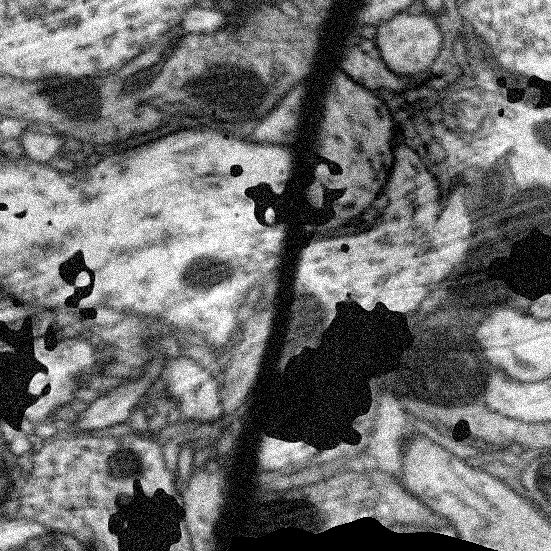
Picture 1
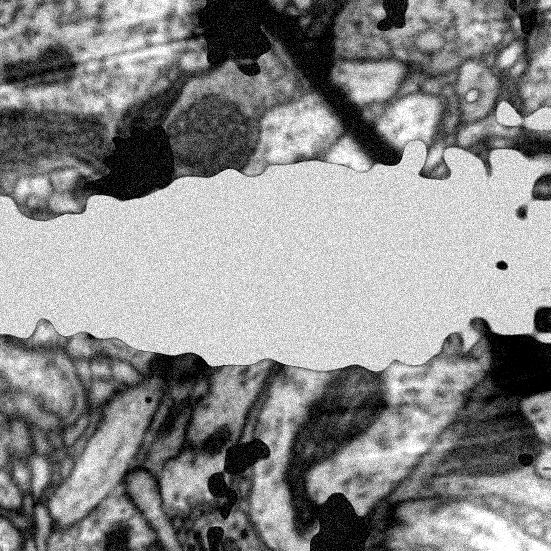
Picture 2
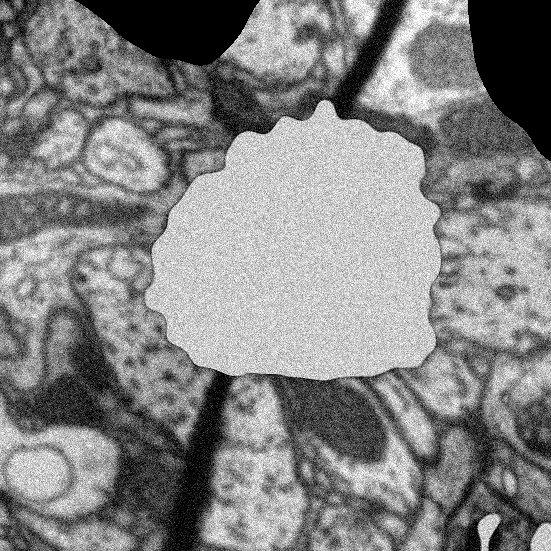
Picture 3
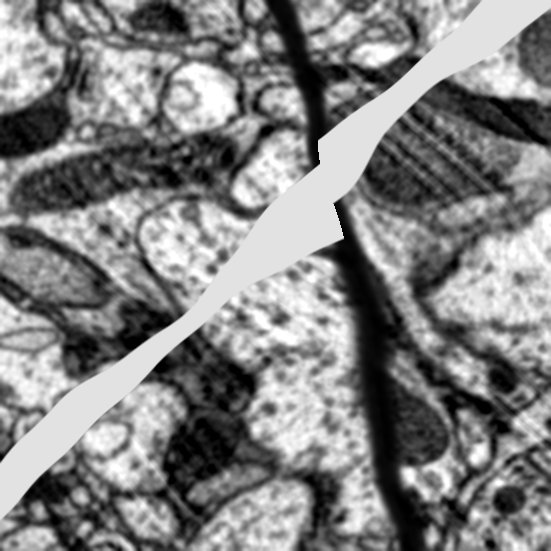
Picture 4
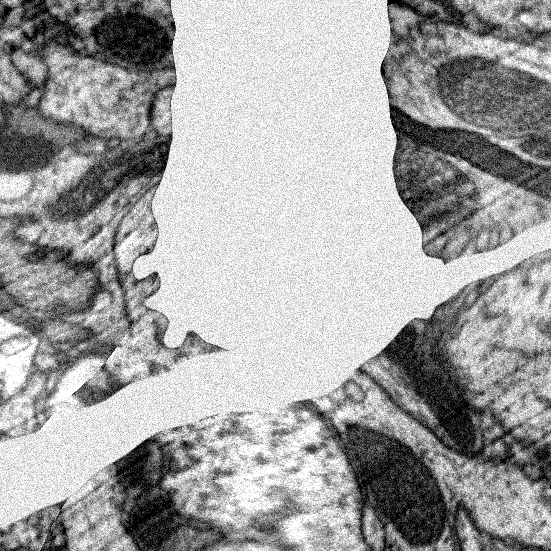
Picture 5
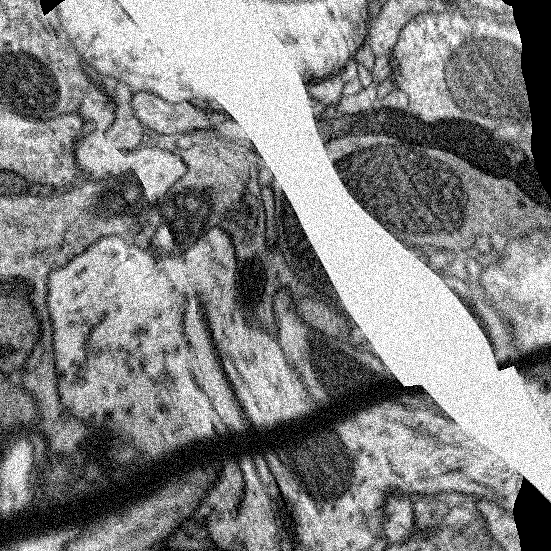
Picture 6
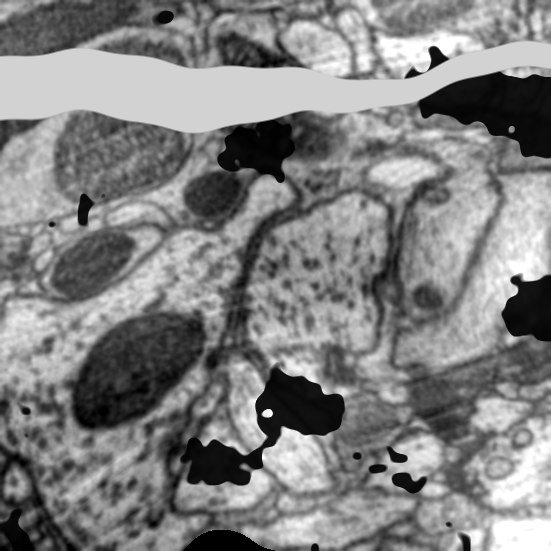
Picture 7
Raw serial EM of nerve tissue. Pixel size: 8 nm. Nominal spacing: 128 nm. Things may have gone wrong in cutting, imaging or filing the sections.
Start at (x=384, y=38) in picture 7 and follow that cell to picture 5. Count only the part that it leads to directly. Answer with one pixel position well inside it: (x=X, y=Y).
(x=106, y=100)

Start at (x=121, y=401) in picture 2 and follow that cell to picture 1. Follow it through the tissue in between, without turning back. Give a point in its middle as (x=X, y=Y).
(x=110, y=411)

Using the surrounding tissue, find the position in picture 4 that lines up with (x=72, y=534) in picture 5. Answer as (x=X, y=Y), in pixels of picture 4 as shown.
(x=110, y=458)

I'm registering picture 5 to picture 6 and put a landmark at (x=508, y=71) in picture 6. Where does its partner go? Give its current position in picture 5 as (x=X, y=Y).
(x=508, y=87)

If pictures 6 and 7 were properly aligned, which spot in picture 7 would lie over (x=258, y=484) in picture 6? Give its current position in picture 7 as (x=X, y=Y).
(x=218, y=406)

